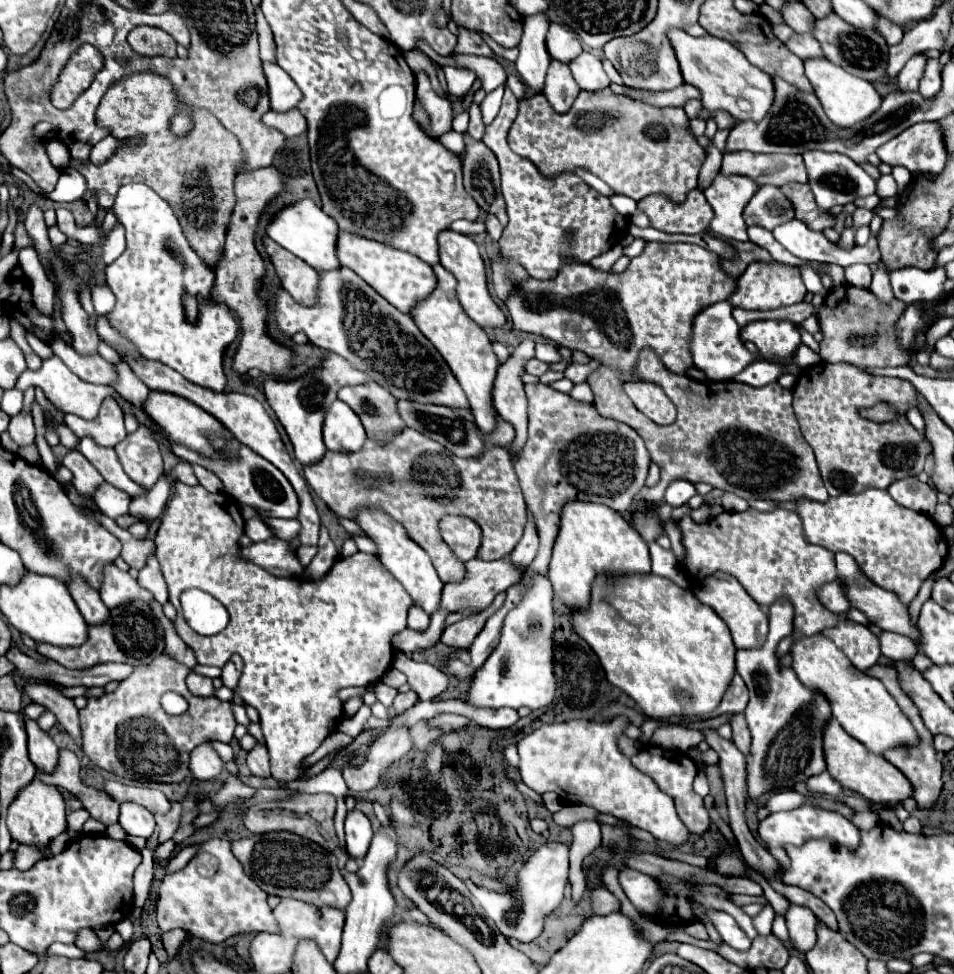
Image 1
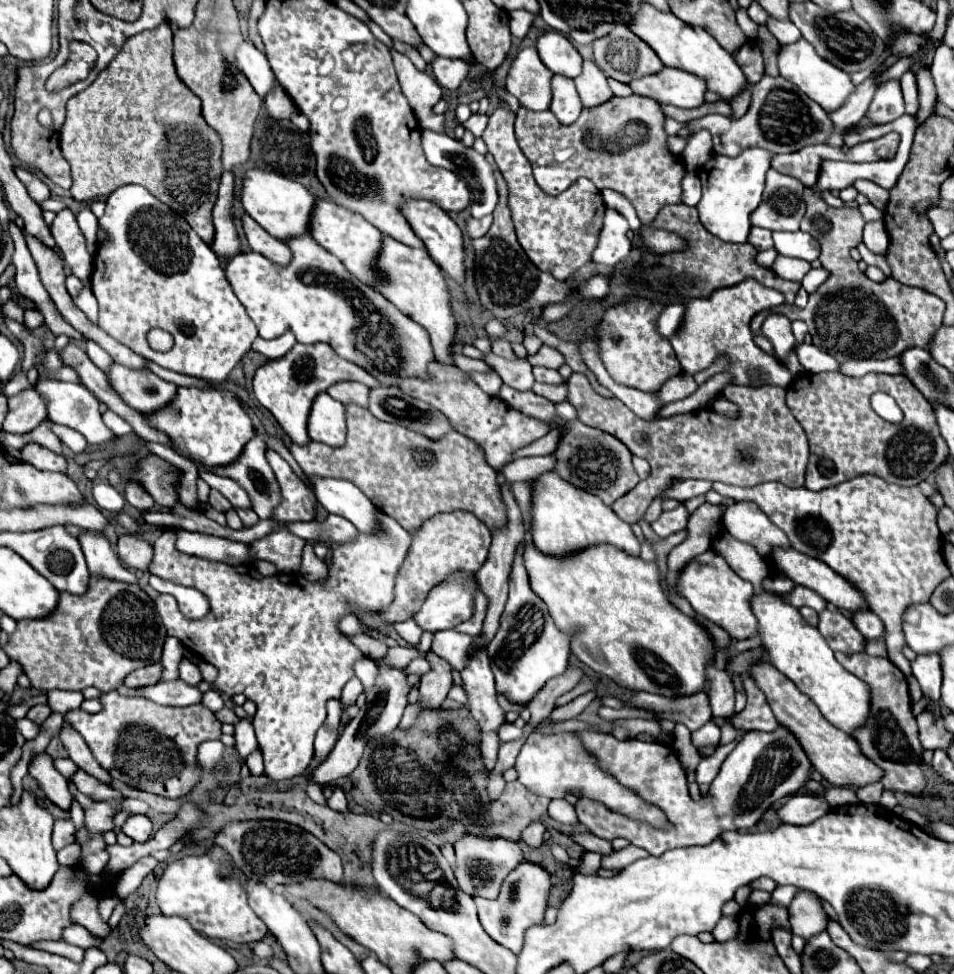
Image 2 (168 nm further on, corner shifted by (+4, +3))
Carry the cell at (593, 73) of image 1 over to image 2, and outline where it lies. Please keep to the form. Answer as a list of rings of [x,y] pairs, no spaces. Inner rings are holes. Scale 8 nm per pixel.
[[[583,61],[583,71],[575,77],[577,93],[585,107],[595,107],[613,97],[605,73],[595,65],[595,61]]]

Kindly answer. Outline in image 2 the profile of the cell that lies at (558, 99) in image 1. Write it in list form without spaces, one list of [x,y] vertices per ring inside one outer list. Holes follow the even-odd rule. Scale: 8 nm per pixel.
[[[553,75],[551,89],[553,89],[553,101],[551,101],[549,109],[555,113],[555,117],[563,125],[571,125],[579,117],[579,113],[583,109],[581,101],[579,101],[579,95],[575,91],[573,79]]]

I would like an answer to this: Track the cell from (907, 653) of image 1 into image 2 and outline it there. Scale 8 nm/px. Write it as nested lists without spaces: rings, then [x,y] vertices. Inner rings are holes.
[[[859,611],[853,615],[855,627],[863,633],[865,639],[881,639],[883,635],[883,621],[873,611]]]

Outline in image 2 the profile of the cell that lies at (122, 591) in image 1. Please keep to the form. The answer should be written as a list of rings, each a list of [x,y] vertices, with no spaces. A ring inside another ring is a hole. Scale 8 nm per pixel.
[[[83,533],[79,535],[79,543],[83,547],[89,573],[93,577],[101,579],[111,579],[111,581],[123,581],[123,583],[137,583],[137,577],[131,569],[123,567],[119,557],[111,551],[107,537],[103,535],[93,535],[93,533]]]

